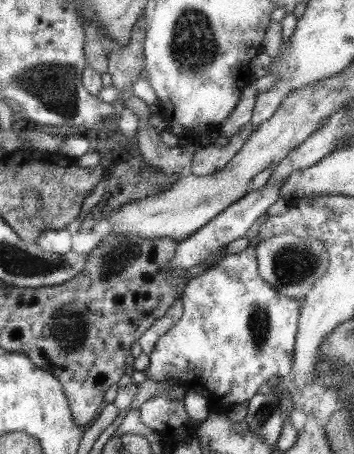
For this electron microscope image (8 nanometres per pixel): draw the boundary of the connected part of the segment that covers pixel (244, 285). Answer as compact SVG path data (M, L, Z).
M254 242L248 244L248 246L240 252L224 256L224 258L218 262L214 262L213 266L206 269L200 276L189 278L188 283L186 283L181 293L179 299L180 302L182 302L182 315L163 336L160 336L158 340L156 340L154 348L152 348L149 354L148 366L142 371L134 371L134 374L132 374L132 382L134 382L134 384L138 384L138 382L142 382L142 380L154 380L154 382L158 382L158 380L173 378L173 380L177 382L177 386L184 391L189 390L202 396L206 400L206 404L208 404L209 413L216 412L216 414L226 415L234 405L250 401L250 399L256 395L256 392L258 392L258 386L262 386L270 376L287 376L292 366L292 349L300 307L298 306L298 300L279 297L278 293L272 289L272 286L268 285L268 282L260 279L257 272L256 256L254 254Z

